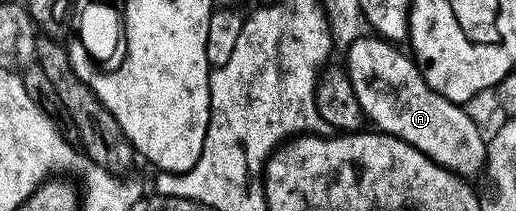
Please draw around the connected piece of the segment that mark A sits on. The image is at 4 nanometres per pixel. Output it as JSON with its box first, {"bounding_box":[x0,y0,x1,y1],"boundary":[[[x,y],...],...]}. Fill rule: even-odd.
{"bounding_box":[346,36,490,180],"boundary":[[[379,36],[359,38],[346,48],[348,79],[350,84],[354,84],[354,96],[358,96],[360,111],[364,113],[369,123],[373,122],[376,125],[373,127],[377,131],[402,139],[406,144],[418,148],[418,152],[422,152],[428,158],[433,158],[439,166],[445,166],[447,170],[459,174],[465,180],[472,180],[479,170],[481,173],[485,169],[490,157],[485,136],[483,138],[480,135],[475,120],[464,111],[467,109],[461,103],[446,100],[446,96],[434,92],[434,88],[430,88],[430,84],[426,84],[426,80],[420,75],[415,61],[405,51],[404,55],[400,49],[399,45],[385,42]]]}

